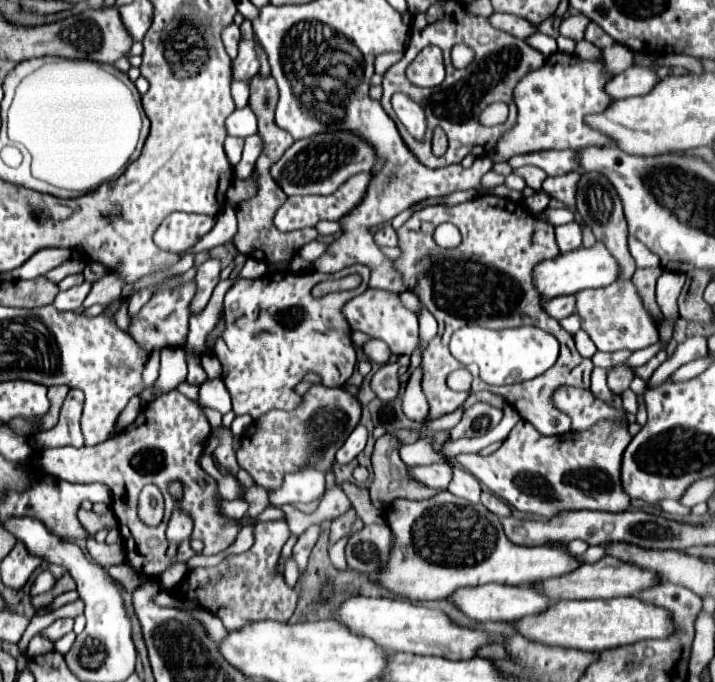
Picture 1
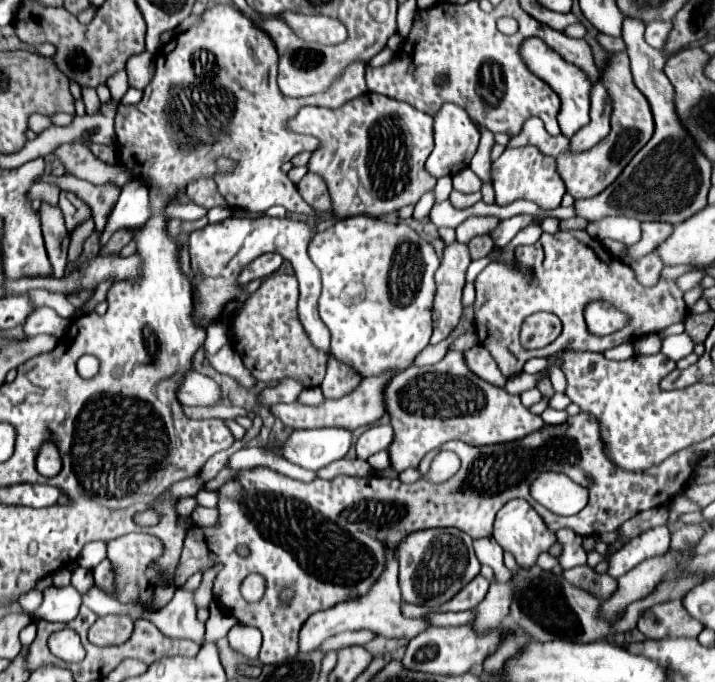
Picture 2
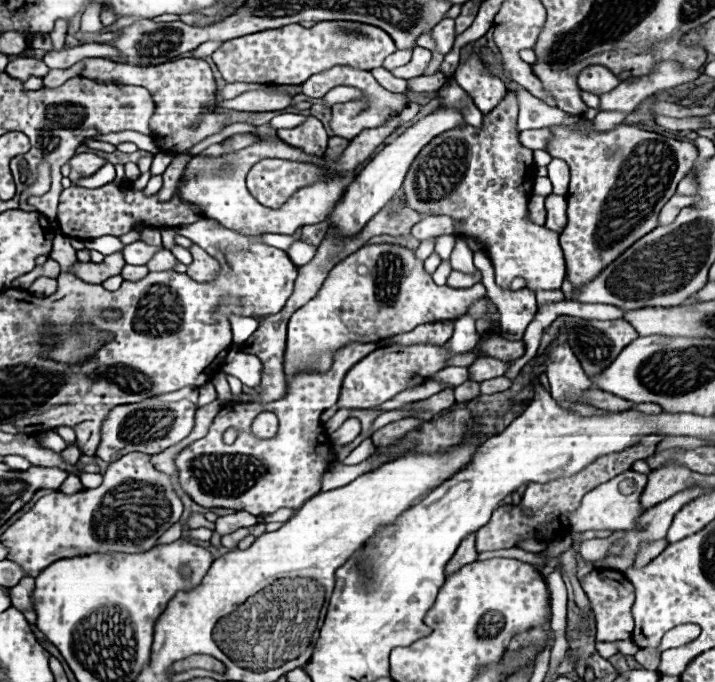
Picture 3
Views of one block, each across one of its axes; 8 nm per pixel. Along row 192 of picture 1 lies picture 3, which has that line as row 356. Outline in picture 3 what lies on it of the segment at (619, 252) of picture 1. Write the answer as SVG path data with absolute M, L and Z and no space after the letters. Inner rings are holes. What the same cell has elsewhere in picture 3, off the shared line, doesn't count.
M566 316L566 322L568 322L568 344L582 362L582 368L588 376L598 376L604 368L608 368L608 364L612 364L612 360L616 360L616 356L626 348L626 344L638 338L638 332L624 318L602 322L602 320L580 320Z

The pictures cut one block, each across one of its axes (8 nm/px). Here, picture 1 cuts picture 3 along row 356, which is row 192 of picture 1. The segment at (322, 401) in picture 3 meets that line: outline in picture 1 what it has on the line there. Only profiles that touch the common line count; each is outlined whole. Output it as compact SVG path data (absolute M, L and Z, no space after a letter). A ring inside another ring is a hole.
M360 173L350 176L334 194L330 196L288 196L288 200L280 206L280 210L274 216L274 226L282 232L300 230L306 226L316 226L320 220L340 220L344 214L348 214L364 196L366 184L370 183L369 173Z

